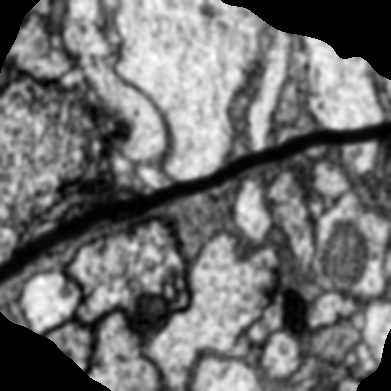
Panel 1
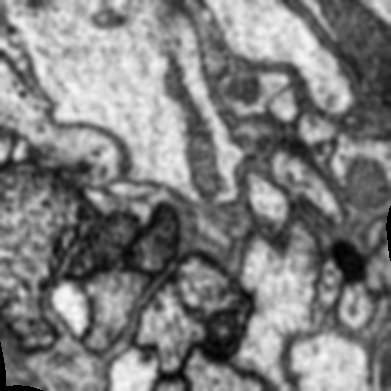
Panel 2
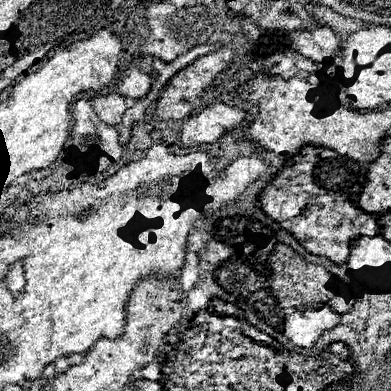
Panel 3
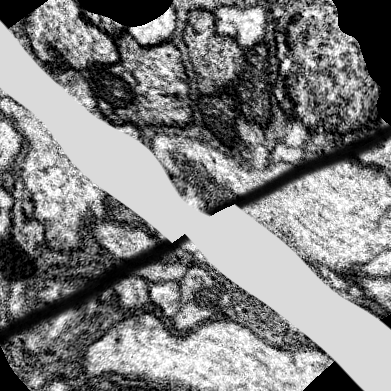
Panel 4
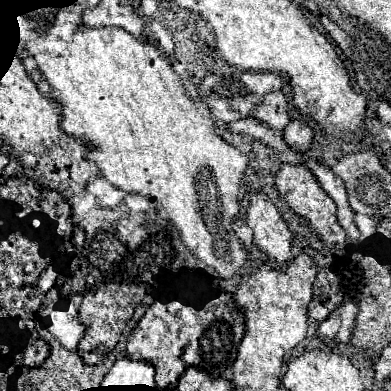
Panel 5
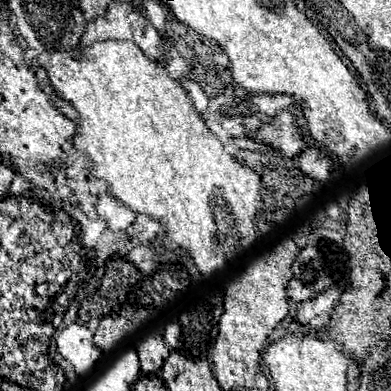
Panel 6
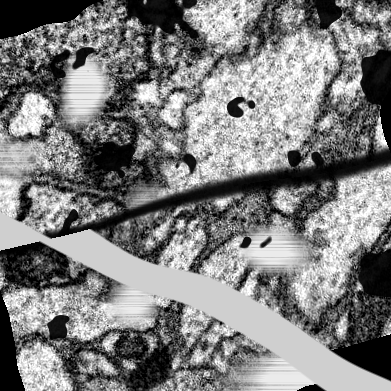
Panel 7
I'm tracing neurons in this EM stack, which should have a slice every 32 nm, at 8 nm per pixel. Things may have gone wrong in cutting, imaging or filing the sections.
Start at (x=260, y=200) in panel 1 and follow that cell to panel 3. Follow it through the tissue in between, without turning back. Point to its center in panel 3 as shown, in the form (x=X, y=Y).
(x=207, y=126)

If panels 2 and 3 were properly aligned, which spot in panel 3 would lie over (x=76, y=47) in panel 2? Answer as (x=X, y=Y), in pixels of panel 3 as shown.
(x=45, y=312)

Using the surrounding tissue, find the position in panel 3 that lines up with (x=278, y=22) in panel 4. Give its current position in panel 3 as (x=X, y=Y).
(x=290, y=352)

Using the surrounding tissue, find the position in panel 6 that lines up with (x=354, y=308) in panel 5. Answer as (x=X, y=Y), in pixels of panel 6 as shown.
(x=340, y=289)

